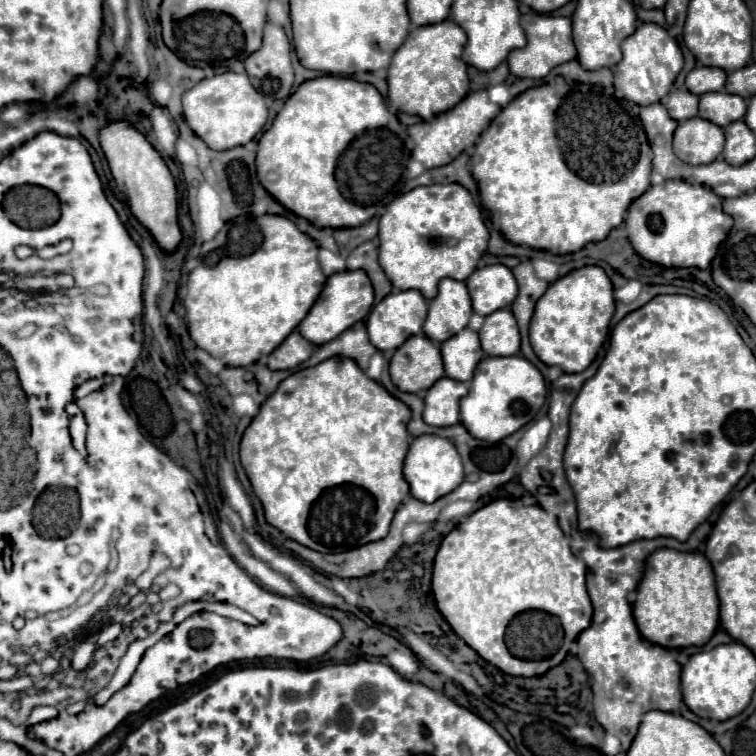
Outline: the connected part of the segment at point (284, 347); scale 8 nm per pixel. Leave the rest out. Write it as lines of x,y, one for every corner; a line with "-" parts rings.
292,331
284,343
268,355
268,369
294,369
312,355
312,349
314,345
310,341
306,341
298,331

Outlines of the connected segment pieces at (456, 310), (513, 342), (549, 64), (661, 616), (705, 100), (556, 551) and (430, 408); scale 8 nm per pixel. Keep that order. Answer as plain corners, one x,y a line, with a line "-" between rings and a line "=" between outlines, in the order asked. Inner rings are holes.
442,279
438,295
428,305
424,335
436,343
450,339
468,325
472,315
472,301
466,283
456,279
=
498,309
492,315
488,315
478,335
486,355
520,353
520,333
510,309
=
522,15
522,29
526,33
528,45
524,49
514,49
508,55
510,71
516,77
530,77
542,79
546,77
556,65
576,59
576,47
572,41
572,21
568,17
554,17
554,15
=
658,549
646,559
646,571
636,589
636,603
632,607
640,635
660,647
700,647
710,641
719,625
719,599
714,585
714,571
710,561
702,553
682,553
676,549
=
716,91
716,93
706,93
700,97
698,117
712,121
718,127
726,127
728,123
744,119
744,115
746,115
746,101
738,95
=
496,499
496,501
488,503
486,507
478,509
476,513
472,513
470,517
466,517
460,525
456,525
442,539
440,549
436,553
432,591
436,597
436,605
438,605
440,613
444,615
444,619
450,623
450,627
482,659
486,659
488,663
496,665
500,671
514,675
514,677
542,675
552,667
546,659
544,661
524,661
524,659
534,657
534,647
540,657
542,637
546,637
544,633
552,633
552,631
540,631
540,613
538,611
552,613
560,619
562,627
564,627
564,645
570,645
572,641
576,640
578,633
584,631
592,621
592,603
590,603
590,597
586,591
586,565
572,555
568,539
564,537
556,515
538,507
538,501
530,507
526,507
520,499
=
450,377
438,379
424,397
424,419
432,427
448,427
460,421
458,403
468,393
468,385

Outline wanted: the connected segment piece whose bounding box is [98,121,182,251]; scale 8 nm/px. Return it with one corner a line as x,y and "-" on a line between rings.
126,121
106,123
100,129
98,137
100,137
100,147
106,155
106,161
110,165
110,171
114,175
114,181
120,193
128,197
128,205
132,213
138,217
138,221
144,227
148,227
148,231
154,235
154,239
164,251
176,251
176,247
182,241
182,233
176,217
178,193
162,155
150,145
150,141
138,129
134,129

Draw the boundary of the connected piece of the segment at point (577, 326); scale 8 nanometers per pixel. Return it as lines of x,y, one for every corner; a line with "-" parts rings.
582,267
550,283
538,299
530,321
530,345
538,359
556,365
564,373
584,371
596,357
598,347
608,337
608,325
614,315
614,287
600,267

